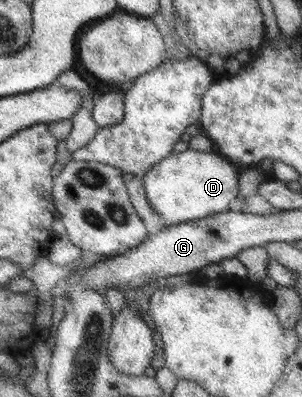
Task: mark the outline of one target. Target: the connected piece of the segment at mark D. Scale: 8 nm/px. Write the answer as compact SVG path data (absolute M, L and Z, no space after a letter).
M187 150L179 154L169 154L161 163L157 163L149 173L143 176L147 198L154 211L164 220L167 227L179 223L191 222L217 213L231 210L230 204L238 198L241 171L219 153Z

